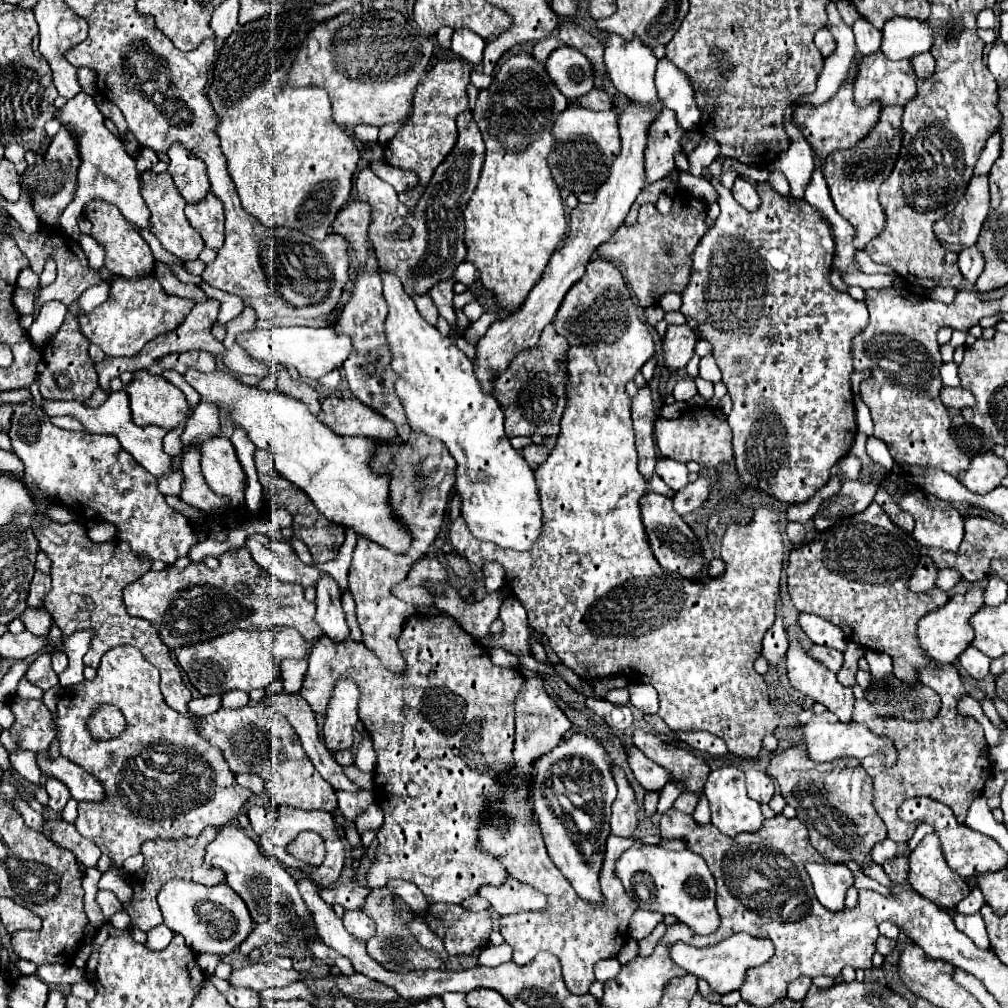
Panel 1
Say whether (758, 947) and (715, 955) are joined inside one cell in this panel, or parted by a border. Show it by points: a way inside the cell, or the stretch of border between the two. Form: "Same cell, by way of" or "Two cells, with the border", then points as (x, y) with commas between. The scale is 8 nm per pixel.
Same cell, by way of (736, 948)

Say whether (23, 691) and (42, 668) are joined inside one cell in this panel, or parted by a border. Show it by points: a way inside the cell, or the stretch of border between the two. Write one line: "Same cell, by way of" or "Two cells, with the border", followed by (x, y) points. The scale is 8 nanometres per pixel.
Two cells, with the border (25, 677), (28, 680), (30, 680), (32, 684), (36, 684), (36, 686), (39, 686), (44, 691)

